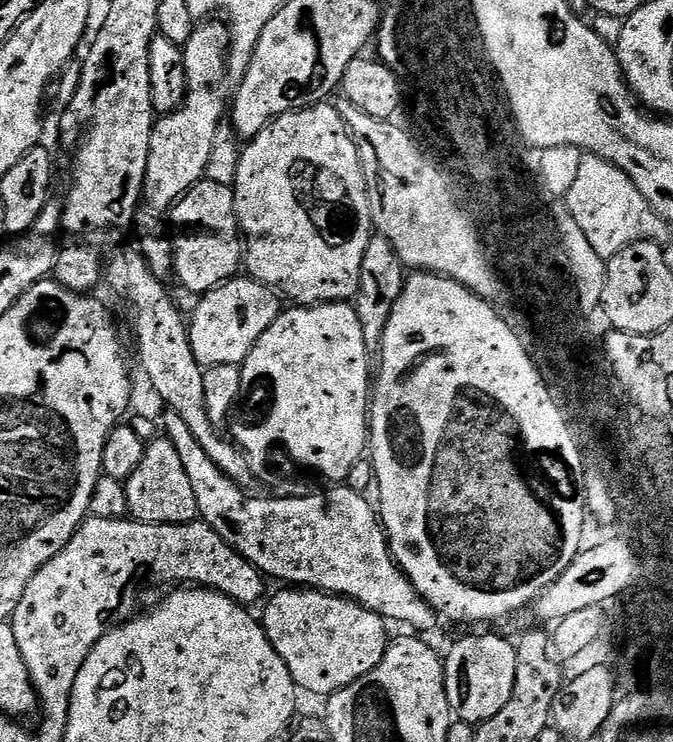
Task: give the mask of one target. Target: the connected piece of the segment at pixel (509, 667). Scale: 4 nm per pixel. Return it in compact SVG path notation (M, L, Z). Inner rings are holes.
M468 636L458 641L449 650L448 656L446 652L444 660L446 698L453 717L473 726L494 718L494 714L510 702L515 677L516 650L513 641L503 640L500 636Z

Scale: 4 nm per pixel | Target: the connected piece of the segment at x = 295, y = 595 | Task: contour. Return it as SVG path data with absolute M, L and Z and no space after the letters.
M288 586L283 590L285 592L276 592L273 596L271 593L267 597L262 623L266 638L274 650L278 650L282 662L286 662L297 688L312 690L328 698L333 692L340 692L358 678L370 674L370 670L382 662L390 643L389 625L383 616L374 614L354 600L347 600L345 596L334 596L307 586Z

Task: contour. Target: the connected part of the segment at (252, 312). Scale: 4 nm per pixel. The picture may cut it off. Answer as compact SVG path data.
M244 274L237 275L226 283L219 284L217 288L211 288L209 292L203 293L197 299L200 301L197 302L192 316L190 312L190 323L188 324L190 346L200 365L209 368L210 366L243 364L245 358L250 354L254 342L258 342L258 338L262 338L262 334L266 334L266 330L279 318L282 311L279 299L281 300L281 297L268 285L263 284L260 280L253 280Z

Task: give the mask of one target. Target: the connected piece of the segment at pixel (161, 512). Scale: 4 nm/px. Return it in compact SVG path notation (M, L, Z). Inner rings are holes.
M157 438L145 447L142 463L130 474L124 489L131 519L147 524L185 524L200 515L198 498L194 498L194 486L190 486L182 458L166 438Z

